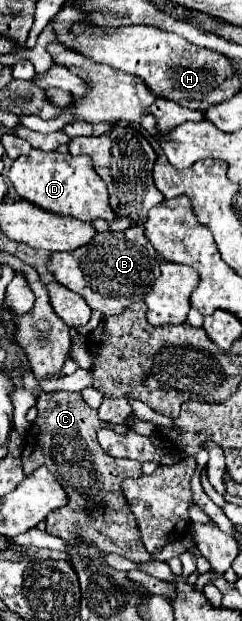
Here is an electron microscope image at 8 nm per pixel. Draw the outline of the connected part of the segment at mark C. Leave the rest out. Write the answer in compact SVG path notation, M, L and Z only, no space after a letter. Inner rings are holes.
M43 392L37 400L39 416L29 426L25 436L25 448L21 454L25 476L33 474L39 466L47 466L67 492L67 506L57 508L47 516L47 532L65 540L73 540L77 534L85 542L93 542L103 552L117 550L117 554L131 562L149 562L151 554L145 550L135 516L123 500L121 482L129 476L141 474L141 464L131 460L117 460L107 456L95 434L99 428L108 428L97 416L97 410L89 408L79 392ZM93 506L103 506L101 516L91 516Z

